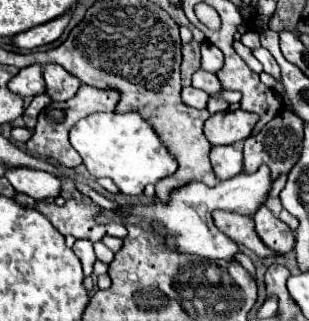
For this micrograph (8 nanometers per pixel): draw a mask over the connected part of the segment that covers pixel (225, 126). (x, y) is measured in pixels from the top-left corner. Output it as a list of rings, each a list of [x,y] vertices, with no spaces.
[[[246,111],[214,113],[204,125],[204,135],[212,145],[234,145],[250,137],[258,123],[258,115]]]

